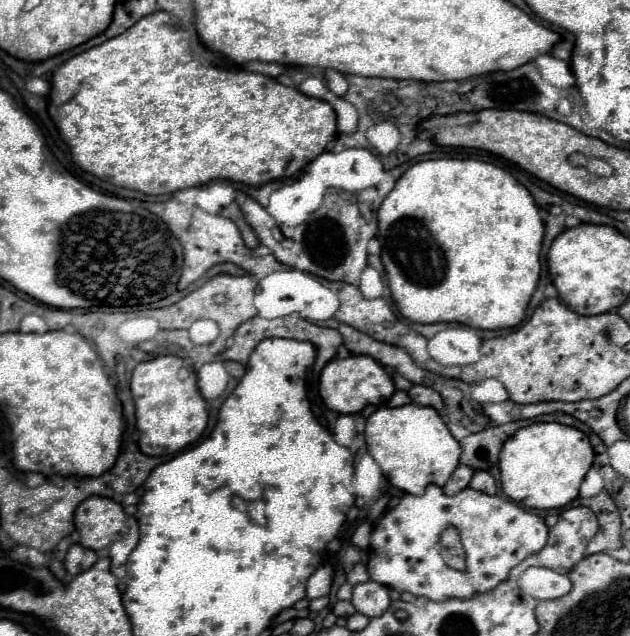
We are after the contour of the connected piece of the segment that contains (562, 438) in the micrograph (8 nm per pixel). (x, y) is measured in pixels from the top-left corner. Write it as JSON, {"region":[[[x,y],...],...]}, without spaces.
{"region":[[[534,423],[534,425],[518,429],[504,443],[504,449],[500,451],[502,491],[512,501],[522,503],[524,507],[530,507],[530,509],[558,509],[578,497],[580,483],[584,475],[588,473],[592,461],[594,461],[594,449],[582,431],[568,425],[560,425],[560,423]]]}

